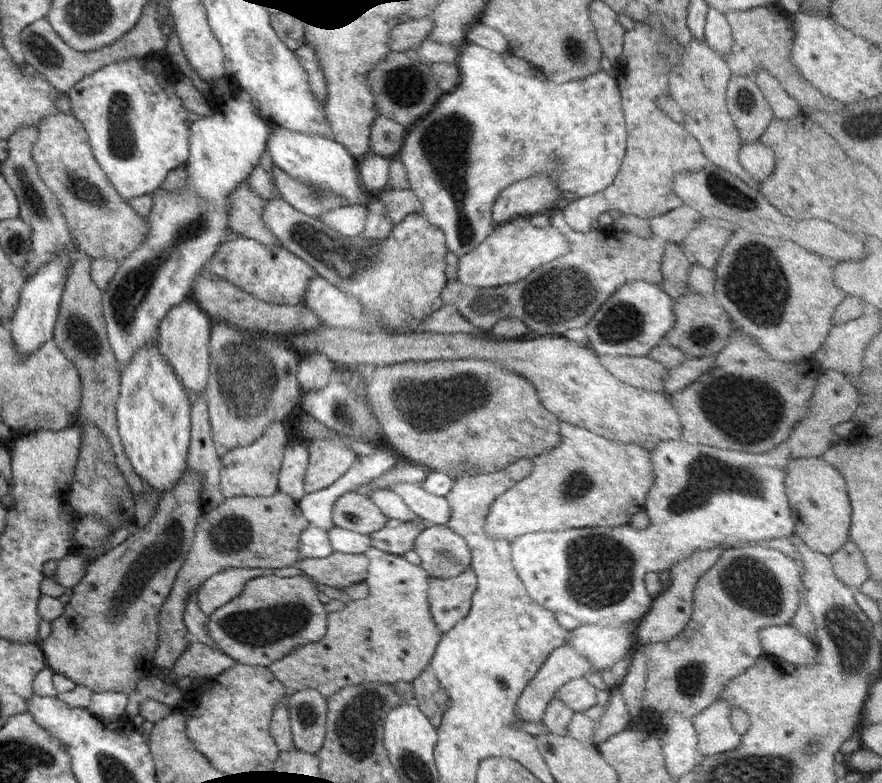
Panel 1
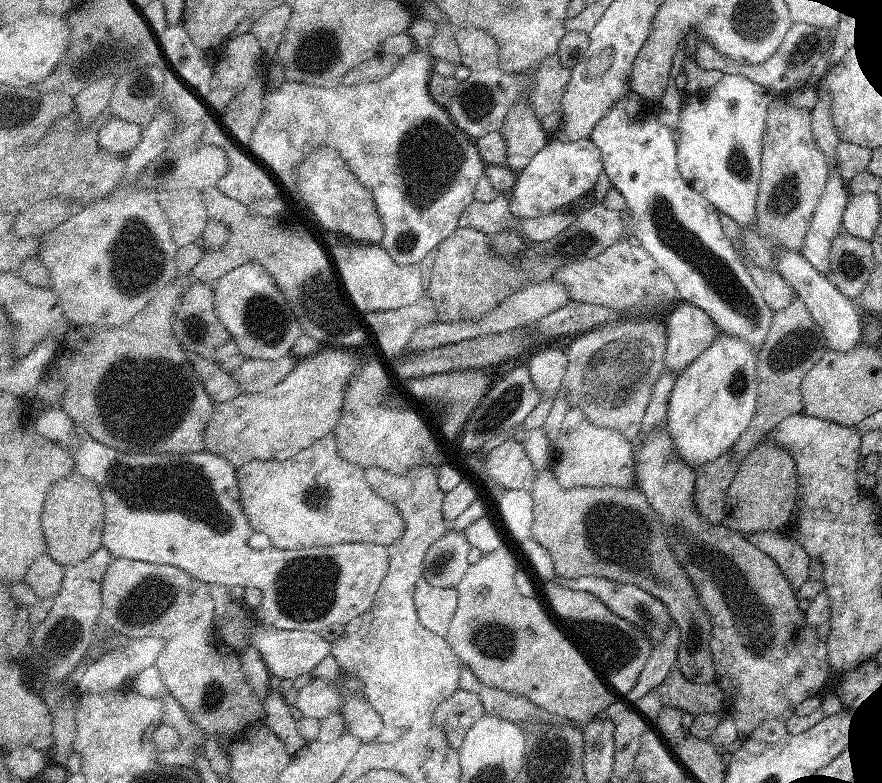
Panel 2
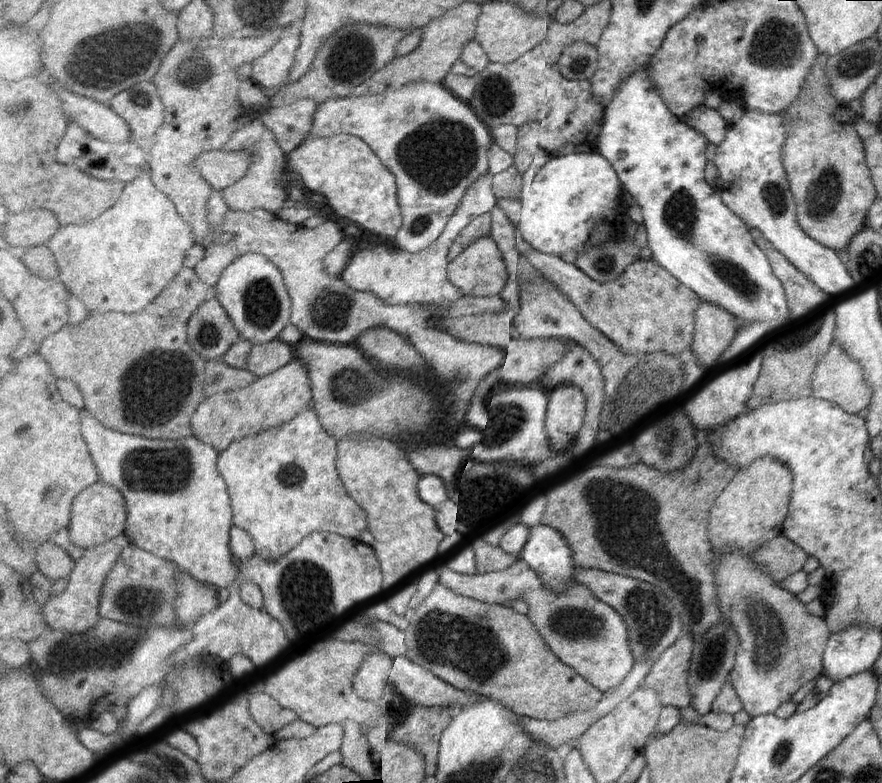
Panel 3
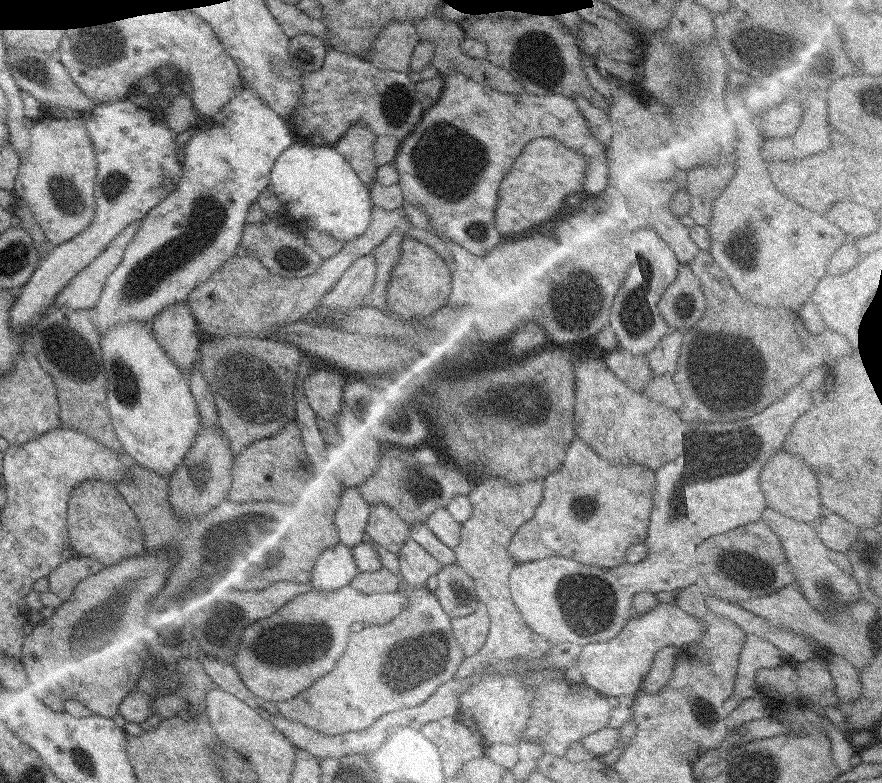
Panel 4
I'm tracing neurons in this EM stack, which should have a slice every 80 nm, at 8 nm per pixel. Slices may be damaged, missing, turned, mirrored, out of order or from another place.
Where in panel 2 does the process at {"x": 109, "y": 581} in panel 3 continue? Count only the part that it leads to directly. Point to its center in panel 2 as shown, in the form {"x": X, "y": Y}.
{"x": 143, "y": 600}

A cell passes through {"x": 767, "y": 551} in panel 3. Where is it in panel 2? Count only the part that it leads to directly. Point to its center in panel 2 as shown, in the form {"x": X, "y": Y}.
{"x": 791, "y": 559}

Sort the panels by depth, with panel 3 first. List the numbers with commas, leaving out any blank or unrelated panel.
3, 4, 2, 1

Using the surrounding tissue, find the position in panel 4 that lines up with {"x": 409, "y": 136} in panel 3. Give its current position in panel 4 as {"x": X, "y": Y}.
{"x": 480, "y": 139}

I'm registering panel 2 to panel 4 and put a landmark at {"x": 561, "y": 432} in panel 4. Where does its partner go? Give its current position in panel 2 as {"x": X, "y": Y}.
{"x": 344, "y": 421}

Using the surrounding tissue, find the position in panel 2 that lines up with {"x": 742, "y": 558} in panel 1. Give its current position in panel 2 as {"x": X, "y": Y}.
{"x": 157, "y": 572}

